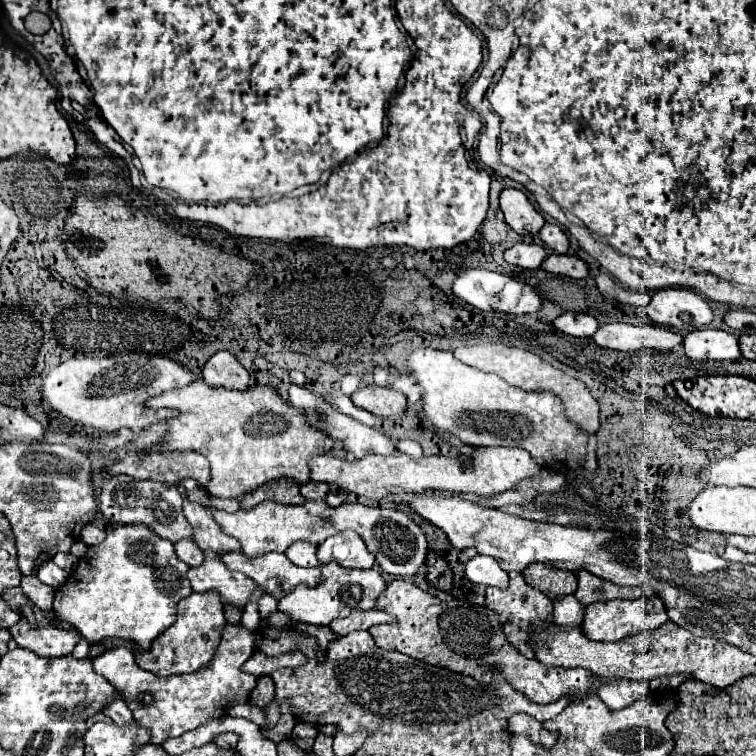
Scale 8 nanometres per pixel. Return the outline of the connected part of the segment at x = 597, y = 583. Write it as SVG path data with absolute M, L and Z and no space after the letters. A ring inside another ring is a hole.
M579 571L577 575L577 591L575 597L581 605L591 605L597 601L611 601L611 599L639 599L643 597L643 589L629 589L619 587L611 581L605 581L597 575L587 575L587 571Z

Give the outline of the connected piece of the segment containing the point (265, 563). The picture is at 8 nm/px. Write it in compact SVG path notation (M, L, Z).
M241 553L241 555L221 555L221 559L231 571L241 571L277 601L283 599L285 593L291 593L299 585L317 587L321 583L319 565L297 567L289 563L289 559L283 553L269 553L255 559Z

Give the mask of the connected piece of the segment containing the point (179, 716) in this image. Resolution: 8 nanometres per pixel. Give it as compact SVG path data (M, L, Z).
M227 625L213 661L199 673L159 677L141 669L133 651L127 647L105 649L93 659L93 669L101 673L125 699L135 721L151 729L151 743L159 745L169 737L179 737L191 729L197 729L209 719L225 717L237 703L245 703L255 689L257 677L245 673L241 667L253 651L253 631L241 625Z

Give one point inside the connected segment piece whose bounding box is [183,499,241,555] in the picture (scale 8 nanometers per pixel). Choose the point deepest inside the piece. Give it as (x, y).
(206, 534)

